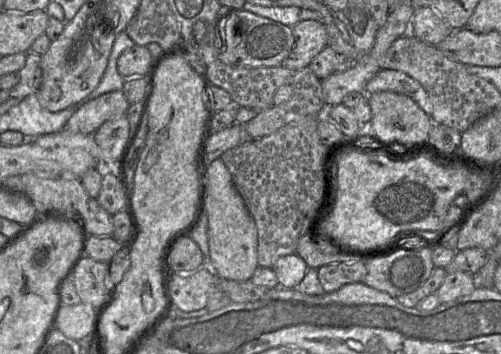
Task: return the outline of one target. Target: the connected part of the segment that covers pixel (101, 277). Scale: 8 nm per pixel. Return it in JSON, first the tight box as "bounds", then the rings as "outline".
{"bounds":[74,256,111,309],"outline":[[[89,256],[76,267],[74,284],[81,302],[97,309],[104,305],[111,292],[111,266],[107,262],[96,261]]]}

